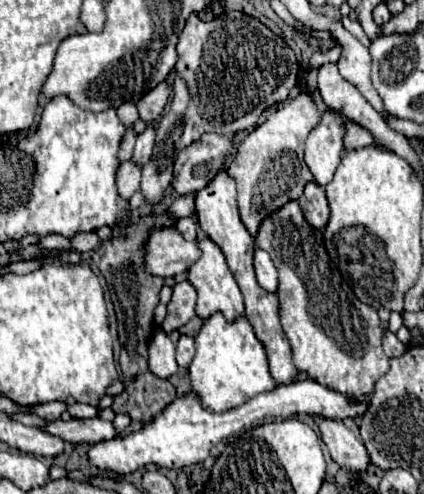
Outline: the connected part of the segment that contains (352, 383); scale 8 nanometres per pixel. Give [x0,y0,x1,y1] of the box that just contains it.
[255,201,389,397]

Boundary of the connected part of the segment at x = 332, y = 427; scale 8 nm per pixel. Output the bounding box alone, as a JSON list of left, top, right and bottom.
[313,417,369,471]

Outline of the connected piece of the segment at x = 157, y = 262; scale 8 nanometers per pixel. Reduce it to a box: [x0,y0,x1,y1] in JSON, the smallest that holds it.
[145,227,201,277]

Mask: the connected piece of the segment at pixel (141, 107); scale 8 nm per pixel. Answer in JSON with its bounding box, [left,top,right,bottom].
[137,83,169,127]

